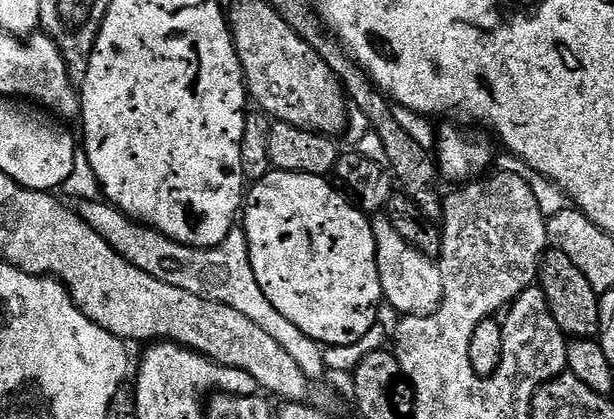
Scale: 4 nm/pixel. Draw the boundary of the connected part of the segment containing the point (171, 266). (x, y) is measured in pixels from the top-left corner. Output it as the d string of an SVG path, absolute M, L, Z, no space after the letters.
M102 199L84 200L78 205L77 211L82 220L93 226L97 234L105 237L113 250L117 250L128 262L137 266L137 270L145 270L145 274L153 274L153 278L161 282L181 286L181 290L189 290L189 294L233 306L233 310L257 322L257 326L261 326L265 334L277 338L277 342L281 342L281 346L285 346L285 350L293 354L295 361L312 381L322 381L319 379L327 368L327 360L323 357L324 349L313 338L301 334L301 330L297 330L297 326L293 326L293 322L289 322L289 318L285 318L285 314L281 314L281 310L277 310L277 306L269 302L265 290L261 288L261 282L257 280L251 261L251 243L242 227L234 228L227 235L227 241L216 248L194 248L188 244L178 244L176 240L170 240L148 224L132 220L115 204Z

